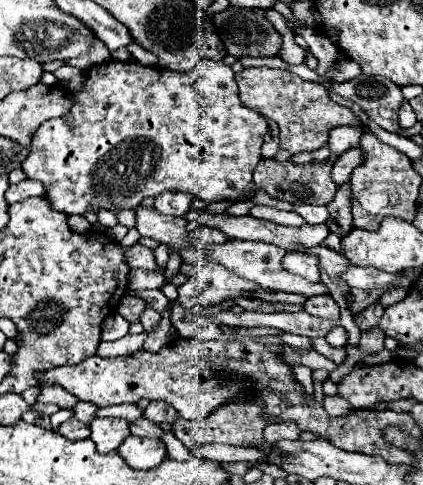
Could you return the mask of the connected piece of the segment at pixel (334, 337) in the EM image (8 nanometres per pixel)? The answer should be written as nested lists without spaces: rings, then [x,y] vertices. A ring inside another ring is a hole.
[[[334,327],[328,335],[326,335],[326,341],[332,345],[332,347],[344,347],[346,341],[348,341],[348,333],[344,327]]]

